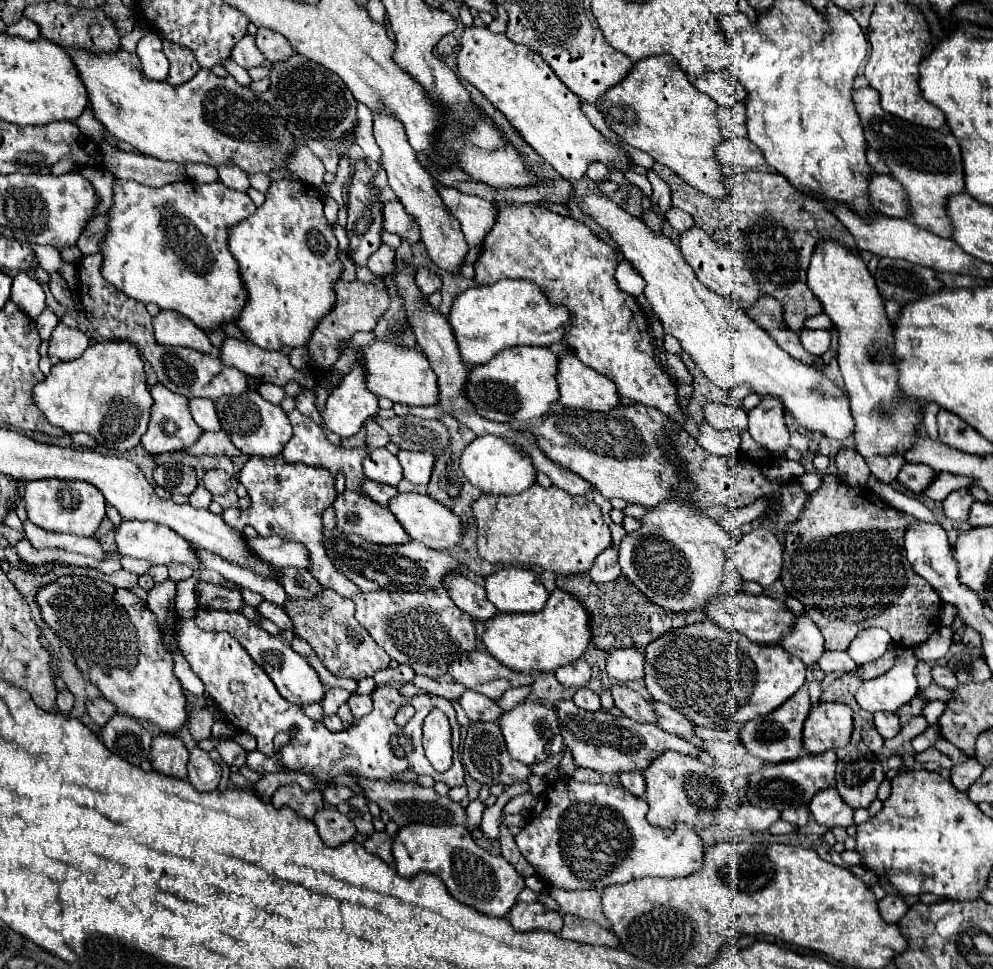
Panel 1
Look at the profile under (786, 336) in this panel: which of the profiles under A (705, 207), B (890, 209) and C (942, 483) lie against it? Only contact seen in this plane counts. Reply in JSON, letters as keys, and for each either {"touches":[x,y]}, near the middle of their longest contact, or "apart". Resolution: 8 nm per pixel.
{"A":{"touches":[782,312]},"B":"apart","C":"apart"}

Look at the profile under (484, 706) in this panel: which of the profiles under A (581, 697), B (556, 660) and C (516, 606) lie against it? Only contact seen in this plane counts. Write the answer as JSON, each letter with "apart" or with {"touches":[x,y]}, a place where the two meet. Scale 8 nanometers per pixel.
{"A":"apart","B":"apart","C":"apart"}

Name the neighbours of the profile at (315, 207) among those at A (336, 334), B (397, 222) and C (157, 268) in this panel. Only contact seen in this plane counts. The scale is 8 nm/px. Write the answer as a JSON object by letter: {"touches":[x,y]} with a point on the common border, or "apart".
{"A":{"touches":[326,313]},"B":"apart","C":{"touches":[237,263]}}

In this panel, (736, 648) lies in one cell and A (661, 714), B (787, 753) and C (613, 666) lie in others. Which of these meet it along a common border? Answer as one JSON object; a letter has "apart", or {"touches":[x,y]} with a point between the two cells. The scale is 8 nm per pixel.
{"A":{"touches":[676,710]},"B":{"touches":[775,708]},"C":{"touches":[643,663]}}

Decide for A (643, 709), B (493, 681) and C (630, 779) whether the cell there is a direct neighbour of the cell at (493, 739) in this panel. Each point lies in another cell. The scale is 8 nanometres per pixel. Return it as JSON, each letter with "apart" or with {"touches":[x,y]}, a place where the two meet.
{"A":"apart","B":"apart","C":"apart"}

